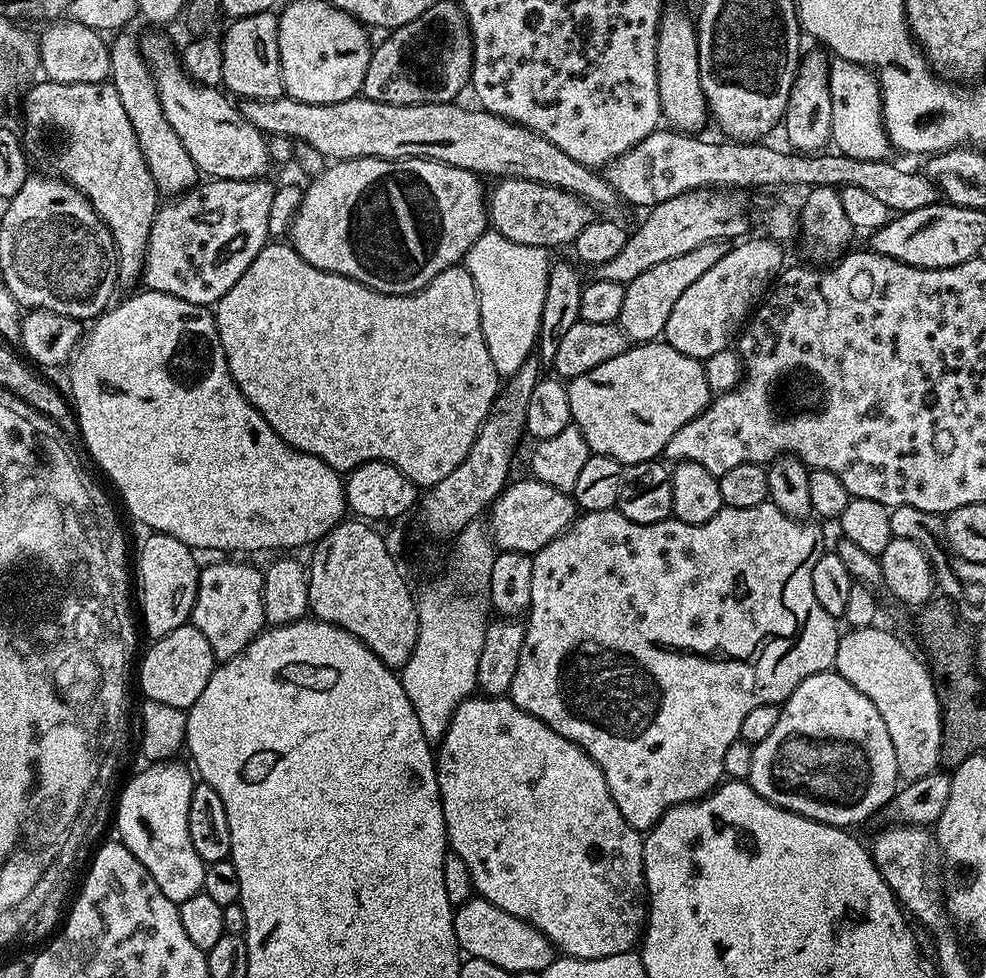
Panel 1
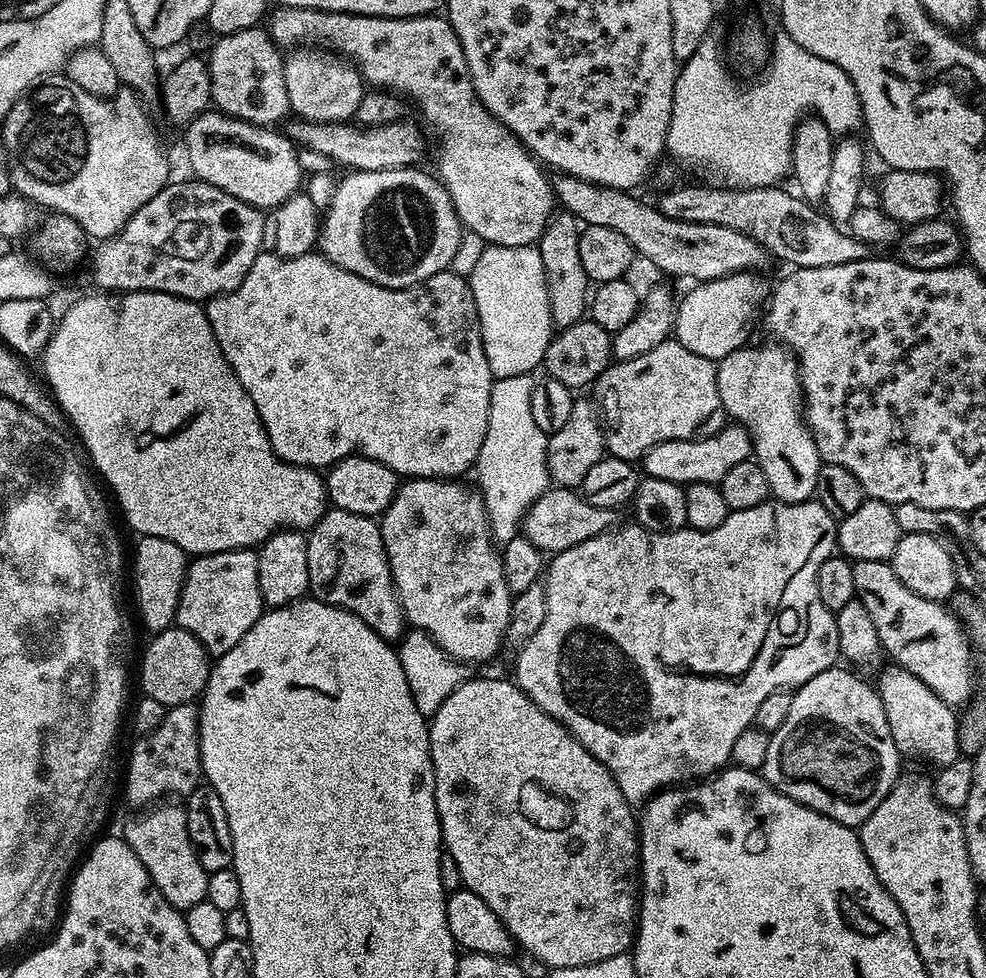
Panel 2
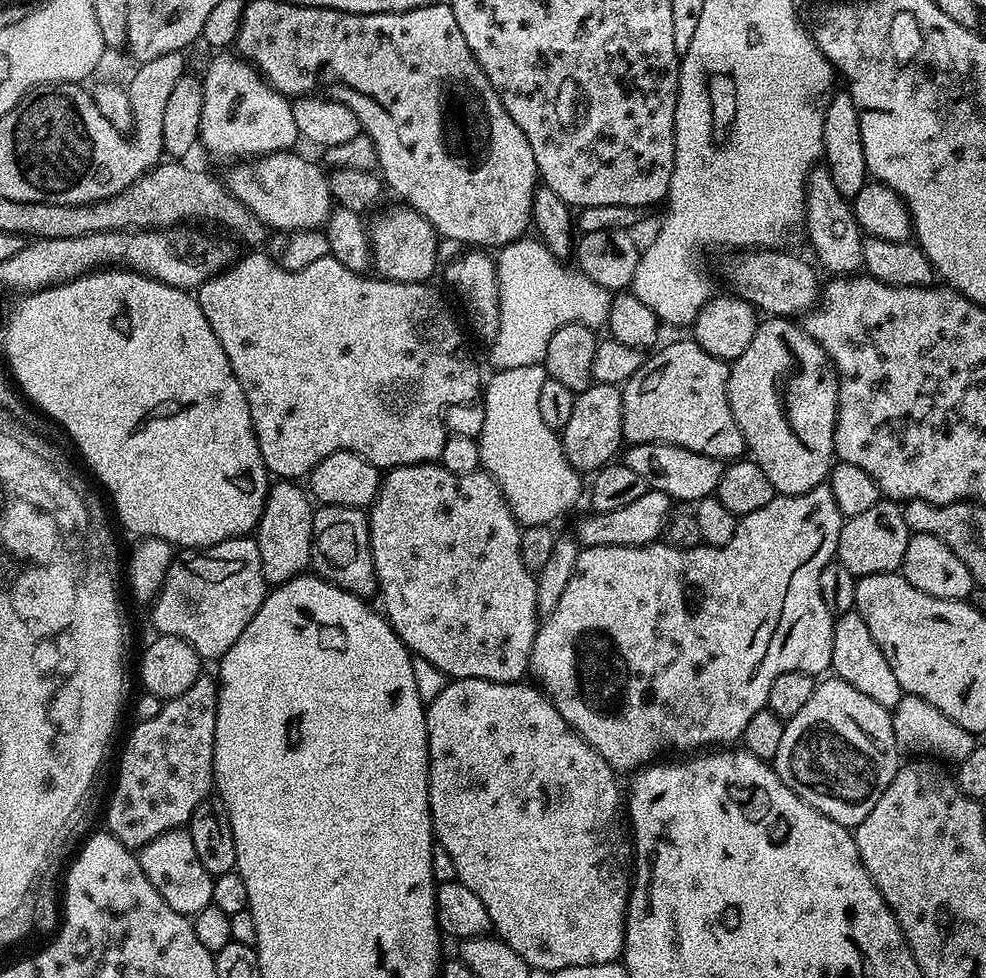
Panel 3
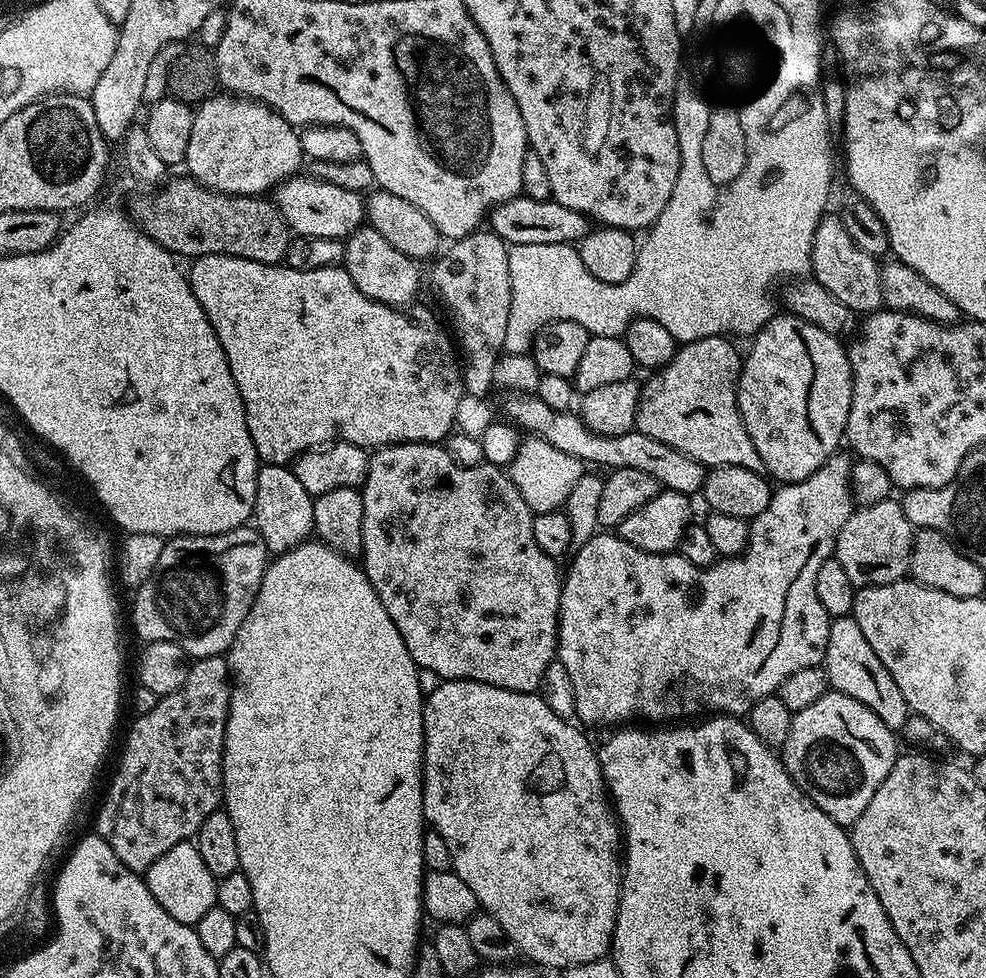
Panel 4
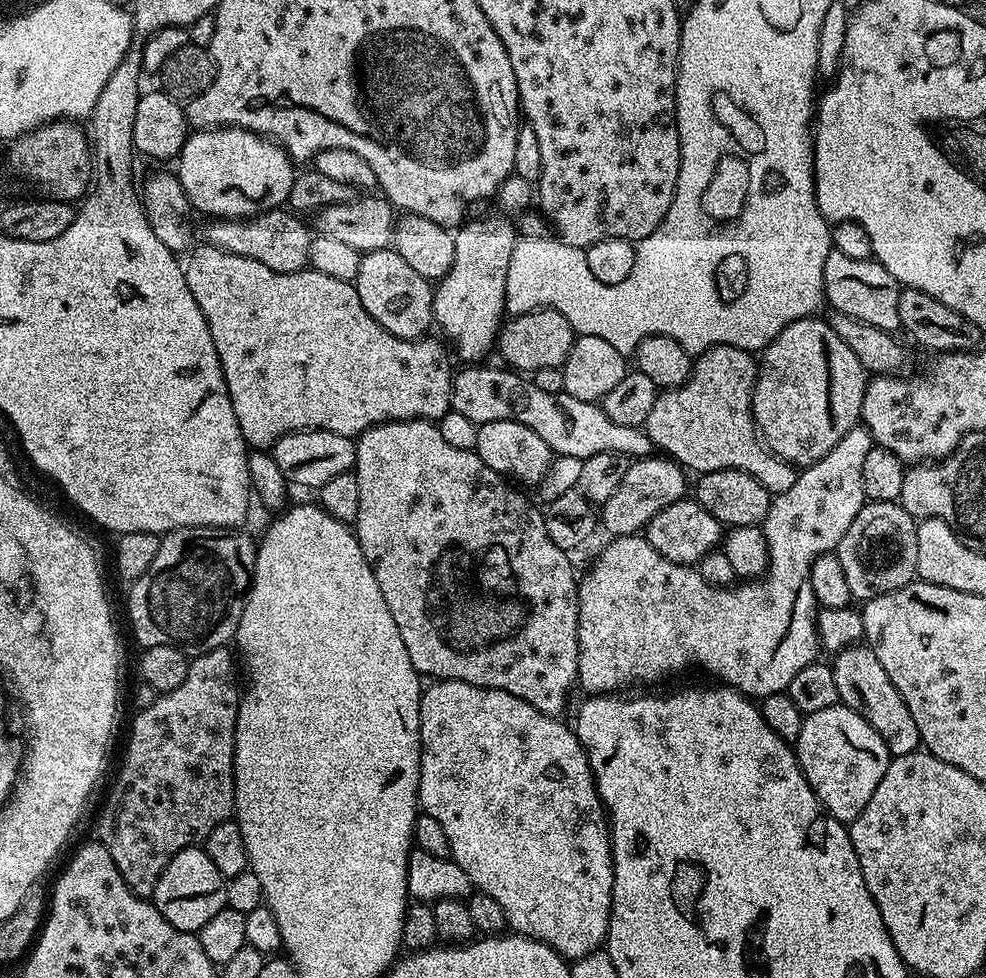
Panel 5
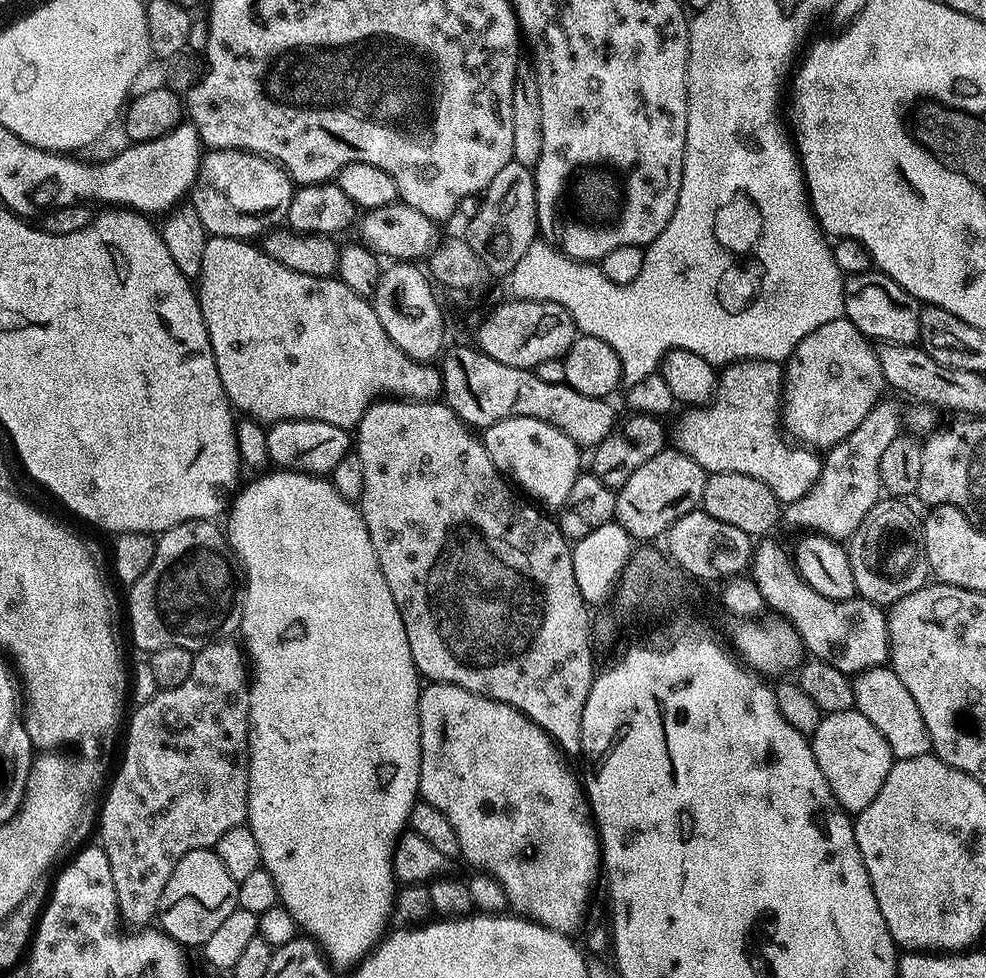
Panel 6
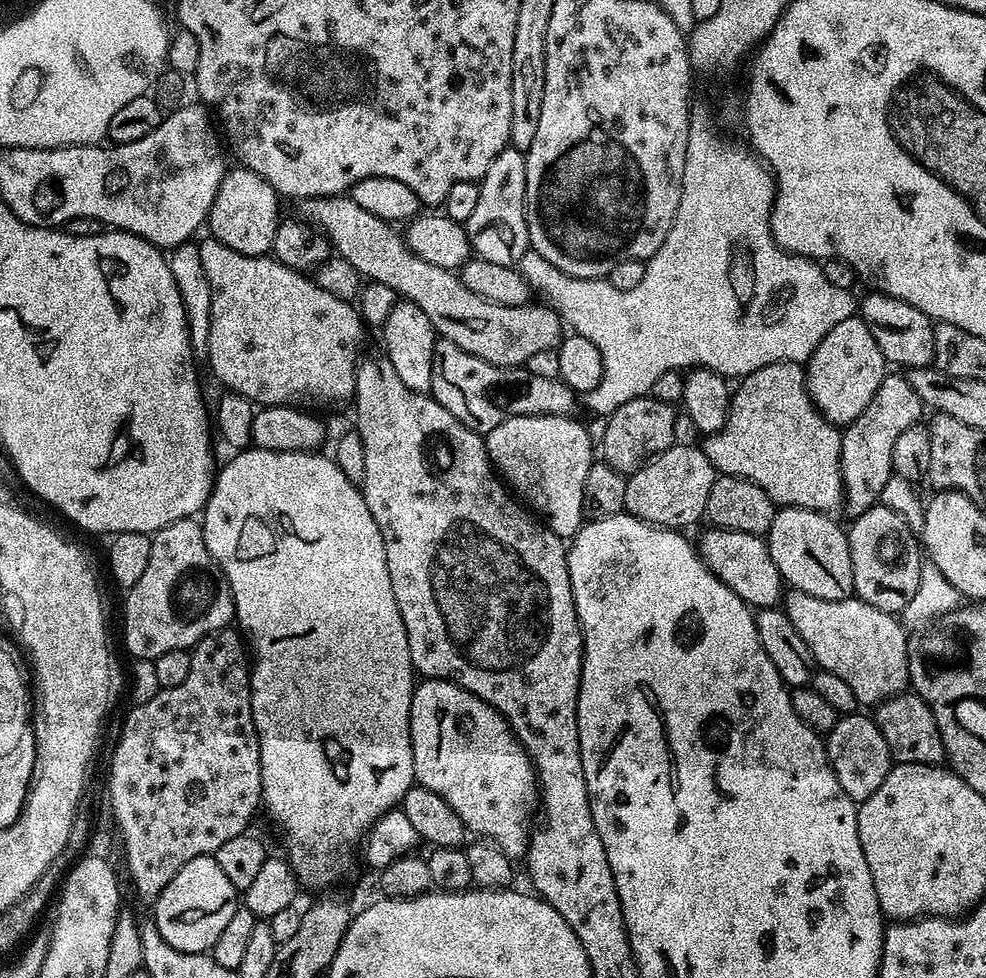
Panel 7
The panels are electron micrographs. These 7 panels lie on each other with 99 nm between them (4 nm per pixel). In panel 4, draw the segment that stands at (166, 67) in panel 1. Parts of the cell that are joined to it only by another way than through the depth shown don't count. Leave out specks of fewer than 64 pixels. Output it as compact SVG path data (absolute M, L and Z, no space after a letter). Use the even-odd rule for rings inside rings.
M311 174L290 176L276 185L274 203L289 229L300 236L308 236L309 241L332 239L343 241L353 231L365 223L365 197L358 192L342 190L330 182L322 182Z

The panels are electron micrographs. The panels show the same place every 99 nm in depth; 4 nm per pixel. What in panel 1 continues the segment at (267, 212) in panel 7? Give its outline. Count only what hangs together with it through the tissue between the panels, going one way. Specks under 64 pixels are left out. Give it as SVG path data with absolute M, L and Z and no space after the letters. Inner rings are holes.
M277 13L250 14L231 21L227 26L229 28L222 35L223 87L240 100L273 100L285 95L278 54Z

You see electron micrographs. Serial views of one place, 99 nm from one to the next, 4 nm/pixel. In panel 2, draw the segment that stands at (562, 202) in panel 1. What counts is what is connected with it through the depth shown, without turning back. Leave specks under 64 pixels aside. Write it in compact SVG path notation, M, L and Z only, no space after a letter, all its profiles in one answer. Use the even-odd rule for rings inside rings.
M277 7L275 11L271 13L272 21L270 16L266 28L271 32L277 48L295 49L297 46L311 45L308 44L311 40L320 39L324 43L321 45L345 57L352 56L348 58L365 85L376 90L393 88L396 92L405 92L416 99L416 104L424 115L423 123L428 123L436 135L435 175L450 194L454 210L467 231L469 228L478 239L484 240L480 242L488 246L497 244L526 248L539 241L542 230L548 225L554 211L554 189L549 177L544 177L545 169L536 157L513 136L508 127L498 122L494 114L490 114L490 110L486 110L486 106L482 106L474 90L470 70L466 66L466 54L449 20L440 14L395 20L385 16L355 16L349 12L316 12L313 8Z

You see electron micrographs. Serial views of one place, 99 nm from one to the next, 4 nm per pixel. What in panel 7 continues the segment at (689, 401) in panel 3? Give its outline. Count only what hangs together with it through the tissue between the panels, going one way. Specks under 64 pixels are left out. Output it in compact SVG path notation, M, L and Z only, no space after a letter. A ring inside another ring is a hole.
M774 362L770 366L762 366L758 370L754 370L754 374L743 377L737 384L740 385L737 388L735 385L734 391L731 393L732 404L728 407L728 417L722 426L722 430L705 435L703 437L704 441L702 441L706 458L710 458L710 462L715 466L717 473L725 476L741 476L758 486L762 486L762 490L766 490L766 494L770 494L770 498L777 506L785 508L809 508L815 512L823 512L825 514L835 513L835 508L839 509L844 499L844 483L842 482L842 466L840 465L840 455L842 454L840 437L842 432L837 425L830 423L816 409L816 403L808 395L808 377L805 365L803 363L795 364L794 362Z

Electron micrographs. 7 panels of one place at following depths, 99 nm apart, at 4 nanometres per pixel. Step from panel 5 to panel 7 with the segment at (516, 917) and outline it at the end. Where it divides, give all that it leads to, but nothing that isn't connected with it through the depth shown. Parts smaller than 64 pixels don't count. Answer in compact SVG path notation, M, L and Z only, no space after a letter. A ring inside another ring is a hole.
M424 678L412 689L410 702L410 742L414 750L415 783L434 790L462 818L465 829L477 837L490 840L510 857L523 857L530 843L528 819L538 808L538 785L532 759L496 709L464 688L448 680Z

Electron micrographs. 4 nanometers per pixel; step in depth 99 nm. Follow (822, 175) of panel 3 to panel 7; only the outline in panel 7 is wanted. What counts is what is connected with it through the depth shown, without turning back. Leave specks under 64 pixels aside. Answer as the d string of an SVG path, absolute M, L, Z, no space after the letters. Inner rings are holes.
M879 290L869 291L865 300L858 304L858 315L869 325L874 334L874 342L878 342L878 350L882 350L885 361L889 365L897 364L897 369L926 368L934 361L934 321L922 310L912 304L902 302L898 298L888 296Z

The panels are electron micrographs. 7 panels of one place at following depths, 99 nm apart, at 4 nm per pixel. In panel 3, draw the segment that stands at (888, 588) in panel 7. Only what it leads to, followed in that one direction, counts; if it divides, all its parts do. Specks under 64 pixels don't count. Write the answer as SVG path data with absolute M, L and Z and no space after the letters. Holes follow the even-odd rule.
M882 498L863 514L854 514L845 519L838 538L835 559L858 578L870 574L900 572L900 563L906 554L909 535L903 507L899 503Z

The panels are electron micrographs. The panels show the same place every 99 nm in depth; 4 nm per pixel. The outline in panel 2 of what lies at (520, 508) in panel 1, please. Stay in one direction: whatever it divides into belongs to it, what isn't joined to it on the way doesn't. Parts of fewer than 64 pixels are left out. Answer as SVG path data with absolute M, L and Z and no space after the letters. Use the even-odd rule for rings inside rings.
M552 486L535 500L524 515L522 534L530 542L534 542L534 546L541 552L555 554L570 550L570 546L578 546L578 542L586 542L586 538L594 538L617 527L616 516L617 509L590 506L590 502L586 502L579 491Z

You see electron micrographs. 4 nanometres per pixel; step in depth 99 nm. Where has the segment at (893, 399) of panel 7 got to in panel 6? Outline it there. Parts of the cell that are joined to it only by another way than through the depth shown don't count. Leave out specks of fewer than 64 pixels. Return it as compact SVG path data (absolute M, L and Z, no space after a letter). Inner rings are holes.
M877 403L876 407L870 410L870 414L866 414L866 418L862 418L862 422L849 436L835 444L833 448L827 449L820 466L820 476L814 482L814 486L810 486L810 490L806 494L802 494L802 498L783 505L783 523L788 523L792 528L804 528L800 530L808 534L829 536L832 540L847 542L852 539L858 526L862 526L862 518L866 518L866 514L870 514L873 506L882 499L878 462L883 451L886 450L886 446L890 446L890 442L896 440L900 432L898 426L902 424L901 419L900 422L898 420L895 406L884 403Z

